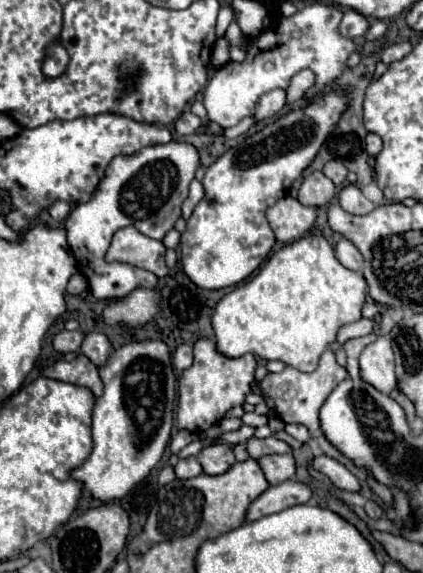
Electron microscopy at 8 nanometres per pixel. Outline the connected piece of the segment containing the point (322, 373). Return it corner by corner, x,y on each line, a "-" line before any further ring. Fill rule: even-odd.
327,349
321,355
321,361
315,371
303,373
293,367
285,367
281,373
269,373
261,381
261,389
265,395
269,395
275,401
277,415
285,423
299,423
299,425
305,425
309,431
317,431
319,429
319,409
321,409
323,401
335,389
335,385
339,385
345,377
347,377
347,369
341,367
335,361
335,353
331,349

